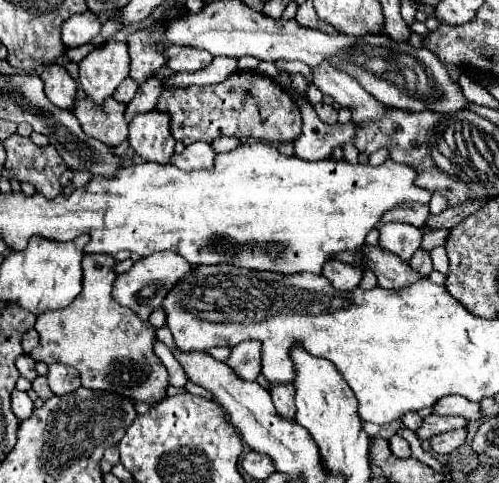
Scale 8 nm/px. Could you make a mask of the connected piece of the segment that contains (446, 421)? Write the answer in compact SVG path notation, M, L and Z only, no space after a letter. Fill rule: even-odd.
M432 413L422 421L416 435L418 439L428 441L430 437L440 435L442 431L452 431L452 429L462 429L462 427L466 427L466 421L462 417L442 417L442 415Z

